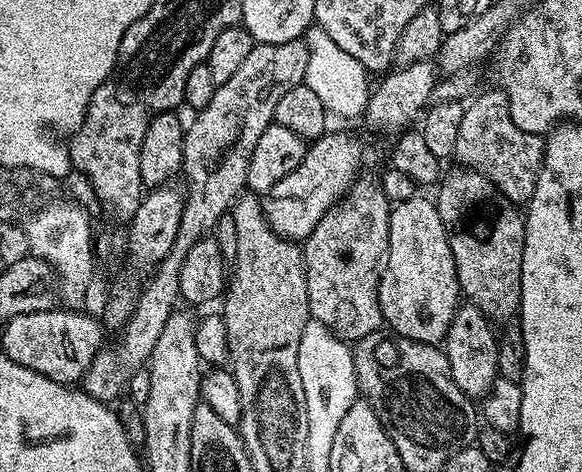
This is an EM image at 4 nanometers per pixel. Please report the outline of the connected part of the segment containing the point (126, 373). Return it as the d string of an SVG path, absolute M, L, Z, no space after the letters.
M303 40L273 45L256 44L254 51L242 62L242 68L230 80L217 85L214 99L195 114L184 130L184 163L182 177L188 180L182 207L182 223L178 223L177 238L171 251L155 266L152 278L139 290L136 306L124 326L116 345L101 347L94 355L94 363L86 371L82 388L86 395L107 402L108 397L119 398L127 390L130 379L139 369L145 368L152 357L154 343L166 327L166 319L177 308L180 297L178 275L182 275L182 259L186 251L204 237L209 236L223 213L231 210L237 197L245 192L248 180L246 171L250 155L258 144L262 131L274 121L274 107L278 99L294 87L304 84L308 49Z

